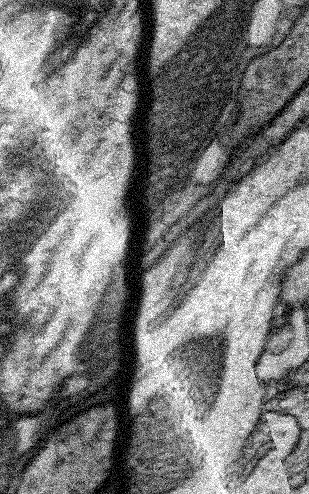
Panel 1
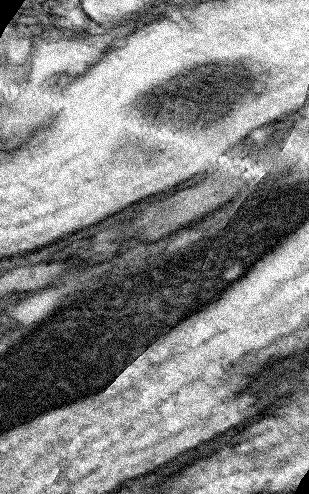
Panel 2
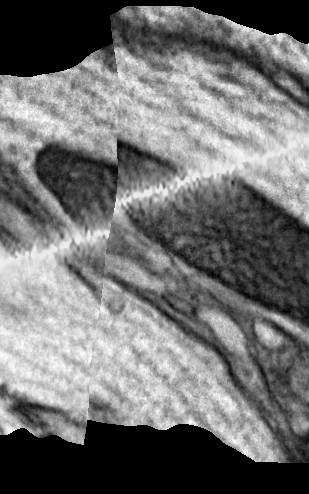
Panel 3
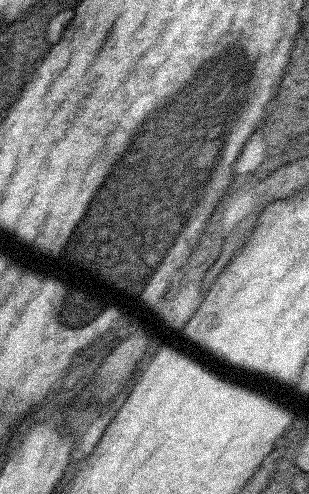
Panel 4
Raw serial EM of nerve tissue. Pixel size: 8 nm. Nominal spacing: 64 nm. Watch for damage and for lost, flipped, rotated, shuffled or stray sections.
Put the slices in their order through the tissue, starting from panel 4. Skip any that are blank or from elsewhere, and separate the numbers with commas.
4, 3, 2, 1

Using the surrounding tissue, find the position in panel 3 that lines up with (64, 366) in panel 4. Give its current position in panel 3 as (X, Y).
(2, 157)

